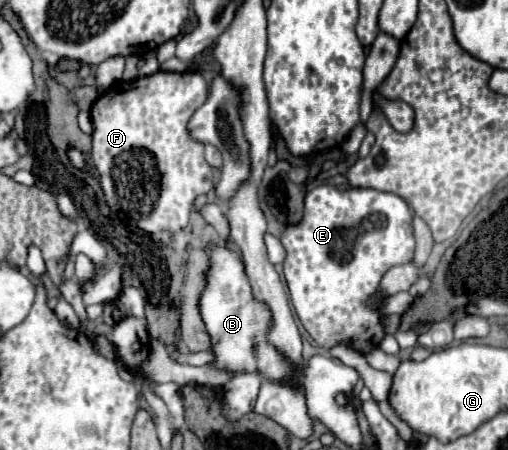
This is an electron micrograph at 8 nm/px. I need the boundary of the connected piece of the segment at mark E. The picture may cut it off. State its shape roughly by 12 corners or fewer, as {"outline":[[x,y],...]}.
{"outline":[[319,185],[283,227],[303,327],[363,355],[413,259],[395,193]]}

